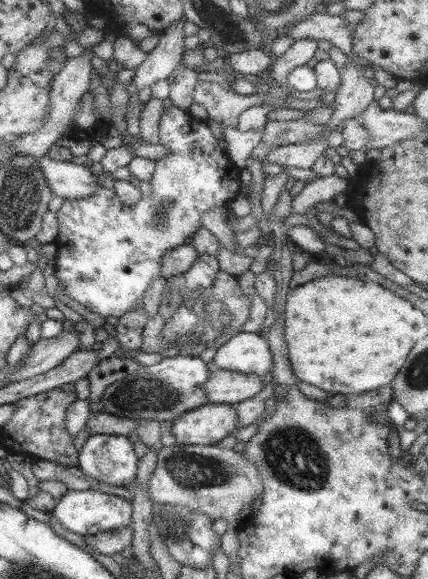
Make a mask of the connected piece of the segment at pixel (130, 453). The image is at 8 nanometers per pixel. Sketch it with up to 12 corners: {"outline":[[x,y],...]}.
{"outline":[[92,435],[79,452],[89,478],[125,487],[138,455],[124,435]]}

